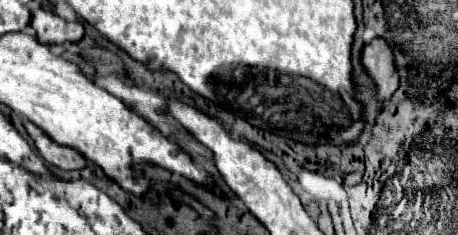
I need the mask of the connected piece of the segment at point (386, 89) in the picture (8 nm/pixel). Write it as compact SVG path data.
M373 38L363 50L363 66L375 80L379 100L387 100L399 88L399 72L389 42L385 38Z

